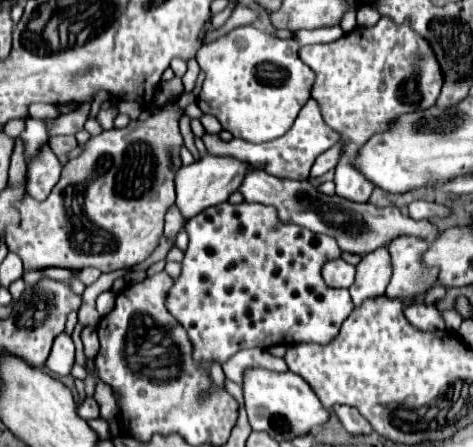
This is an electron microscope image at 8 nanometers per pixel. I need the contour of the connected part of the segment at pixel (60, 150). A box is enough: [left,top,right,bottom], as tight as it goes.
[50,136,78,164]

